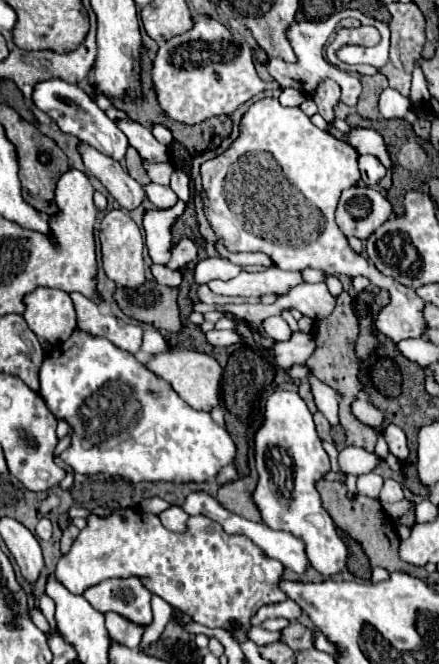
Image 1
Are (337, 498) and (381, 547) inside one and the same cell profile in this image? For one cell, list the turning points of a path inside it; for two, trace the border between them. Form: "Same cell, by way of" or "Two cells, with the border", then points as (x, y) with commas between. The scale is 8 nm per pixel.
Same cell, by way of (353, 526)

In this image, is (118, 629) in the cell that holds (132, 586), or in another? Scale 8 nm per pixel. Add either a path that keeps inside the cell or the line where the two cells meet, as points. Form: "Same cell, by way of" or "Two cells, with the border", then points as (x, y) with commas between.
Two cells, with the border (103, 613), (119, 613), (119, 615), (127, 617), (129, 621), (133, 621), (134, 624), (146, 626)

